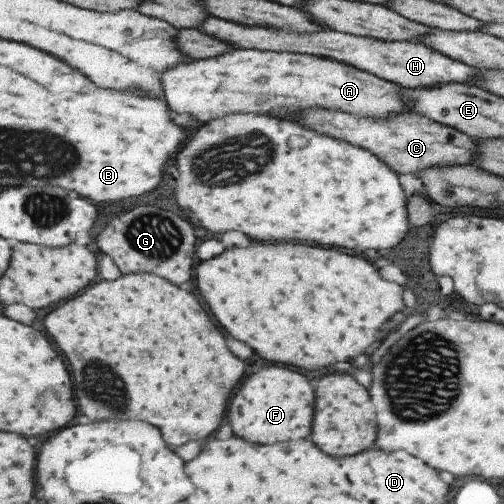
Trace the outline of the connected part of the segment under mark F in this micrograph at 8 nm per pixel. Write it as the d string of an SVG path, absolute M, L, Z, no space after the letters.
M271 364L245 380L229 407L229 422L237 436L257 444L275 444L308 438L313 416L313 390L299 370Z

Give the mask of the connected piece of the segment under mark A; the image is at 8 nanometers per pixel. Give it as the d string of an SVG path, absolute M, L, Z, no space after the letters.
M233 49L226 54L209 59L184 61L177 67L169 68L163 78L165 78L167 102L171 104L171 108L173 110L177 108L179 114L183 112L193 114L201 122L209 122L219 116L231 114L265 115L267 112L281 108L324 108L346 112L353 116L375 118L375 120L385 120L387 116L397 116L397 114L415 114L411 110L413 104L405 104L405 96L401 96L401 90L405 90L405 87L376 78L340 61L300 53Z

